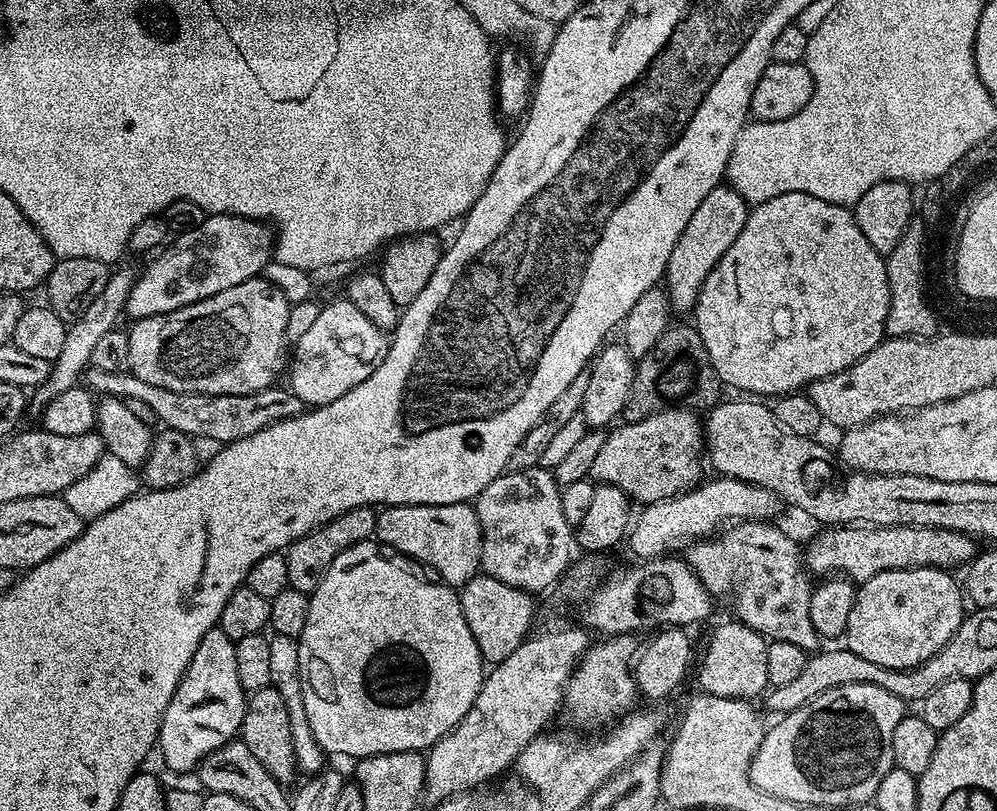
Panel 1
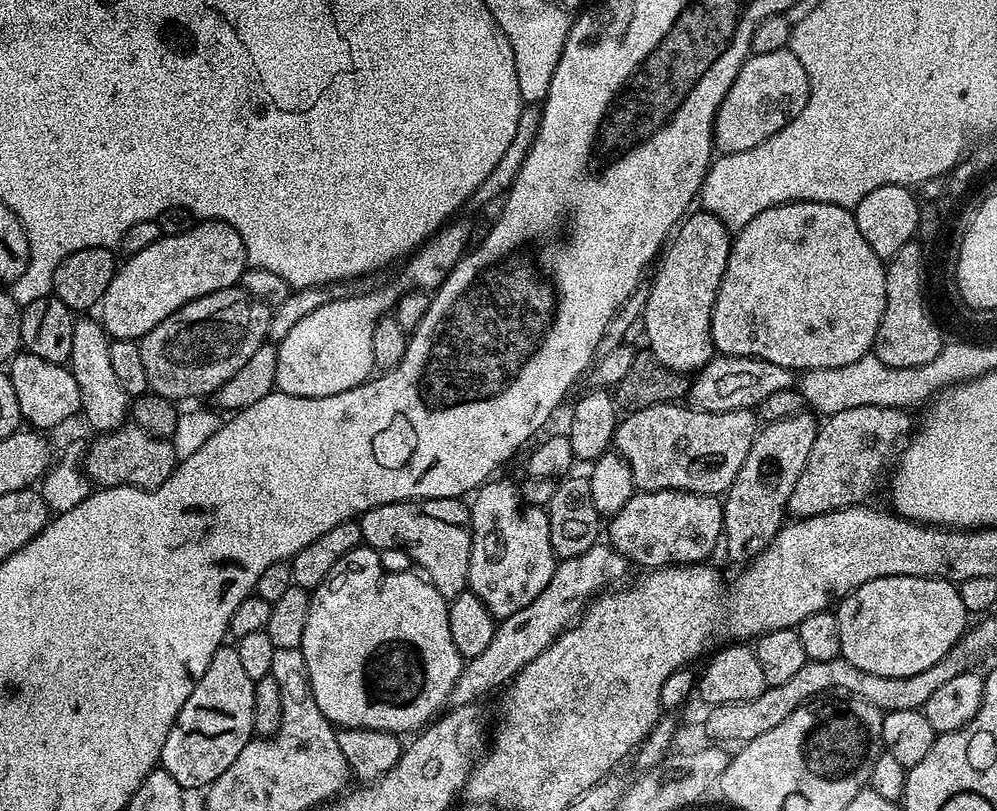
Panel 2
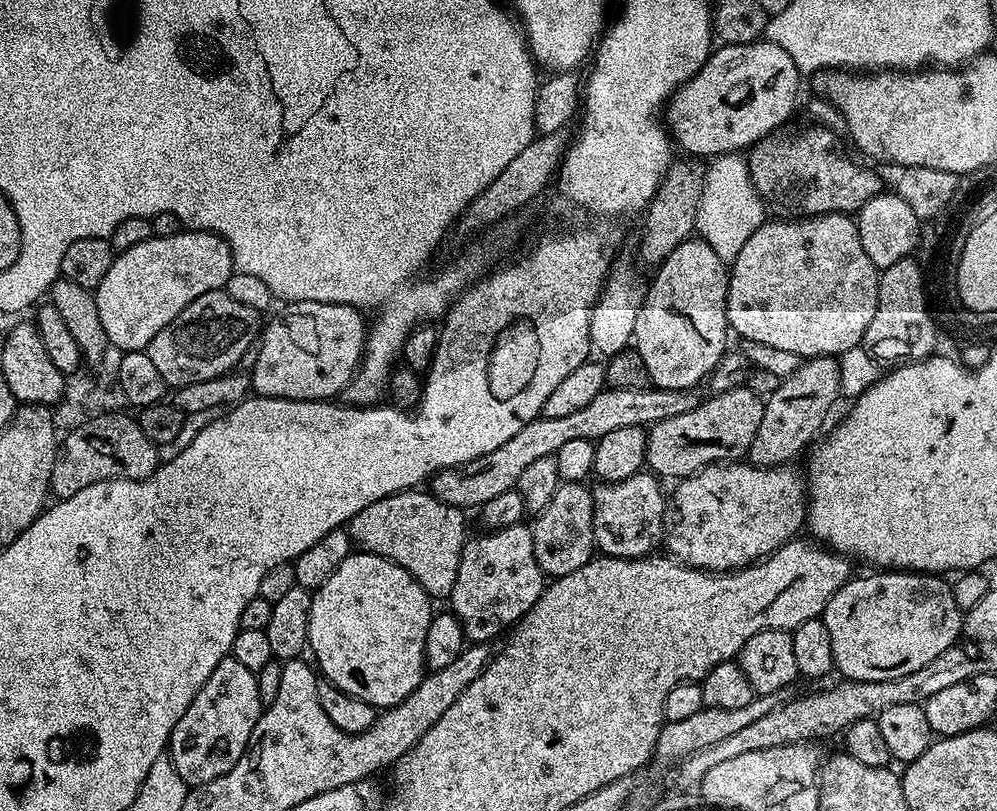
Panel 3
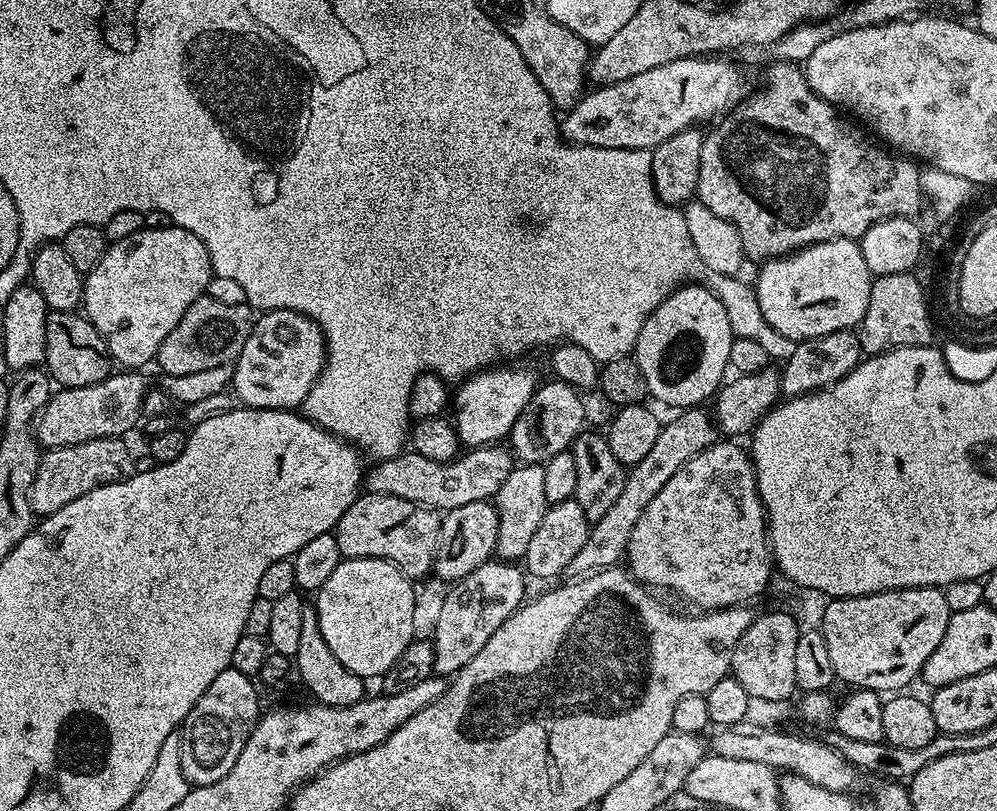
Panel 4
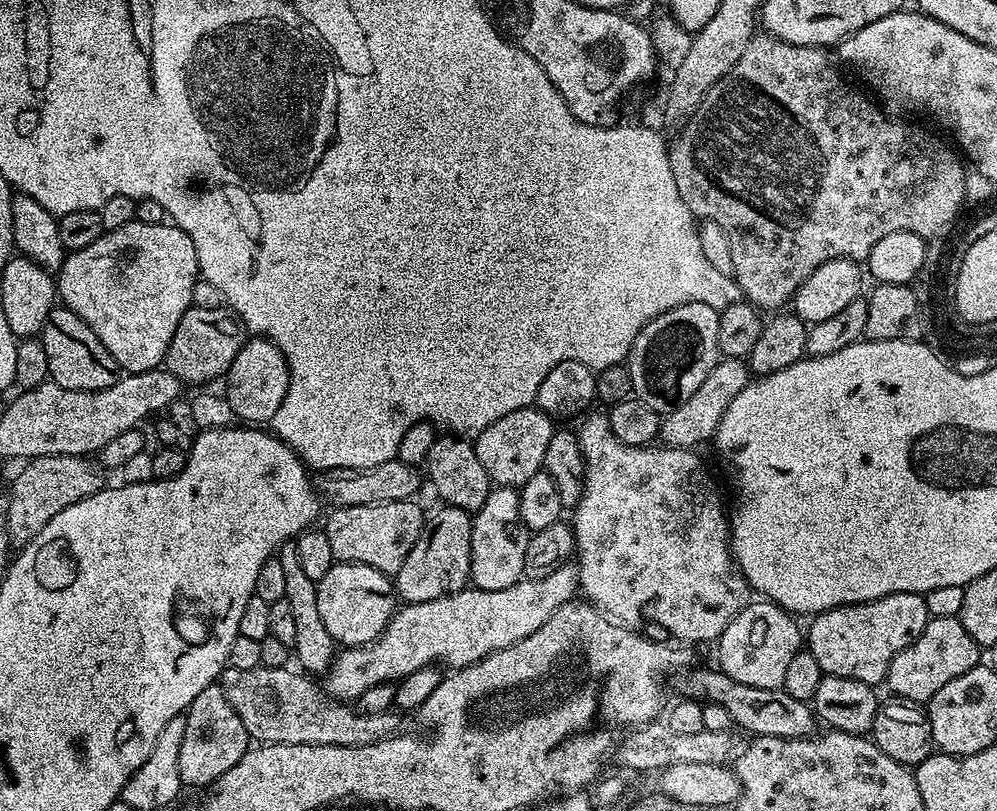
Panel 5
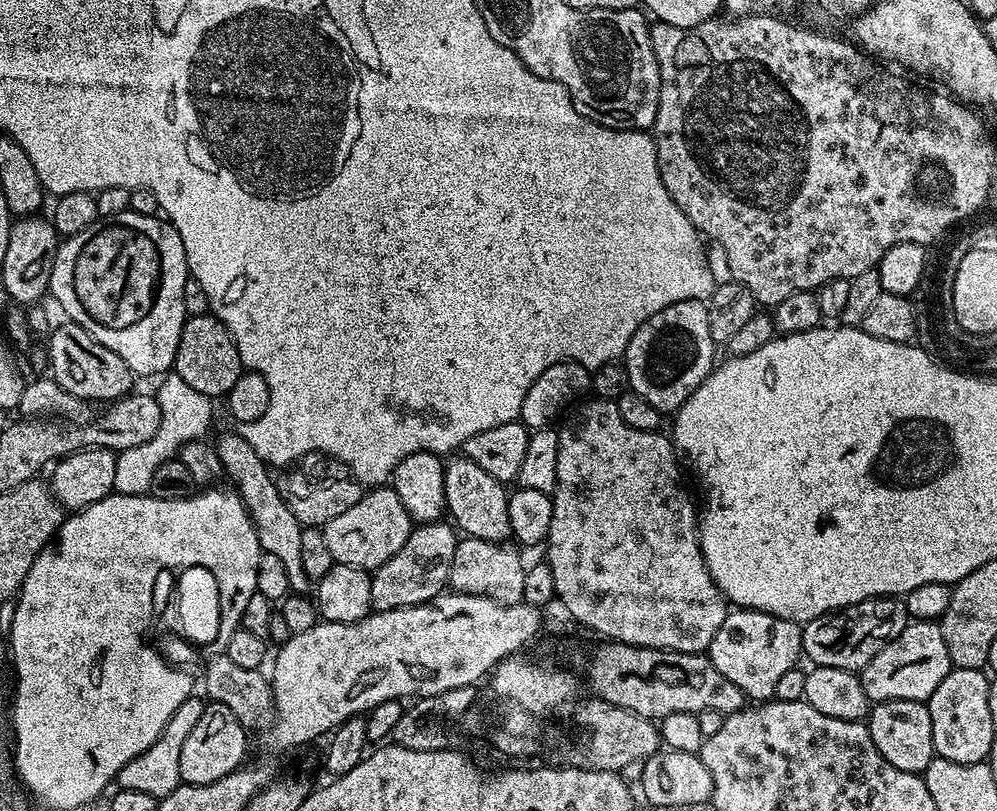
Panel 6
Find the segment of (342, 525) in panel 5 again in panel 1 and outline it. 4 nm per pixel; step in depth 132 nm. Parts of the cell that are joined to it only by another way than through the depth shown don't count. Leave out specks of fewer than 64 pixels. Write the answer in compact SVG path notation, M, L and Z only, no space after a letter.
M394 504L376 517L375 539L412 560L421 560L449 586L463 586L481 571L482 534L475 507L463 504Z

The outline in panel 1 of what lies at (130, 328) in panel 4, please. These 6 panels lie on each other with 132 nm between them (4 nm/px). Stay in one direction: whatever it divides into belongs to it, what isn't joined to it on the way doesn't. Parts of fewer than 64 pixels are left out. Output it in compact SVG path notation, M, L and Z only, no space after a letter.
M208 214L201 225L181 231L177 236L180 237L177 240L175 237L145 272L137 275L126 309L133 321L173 312L202 298L222 294L222 290L230 290L230 286L257 279L274 259L274 232L262 220Z

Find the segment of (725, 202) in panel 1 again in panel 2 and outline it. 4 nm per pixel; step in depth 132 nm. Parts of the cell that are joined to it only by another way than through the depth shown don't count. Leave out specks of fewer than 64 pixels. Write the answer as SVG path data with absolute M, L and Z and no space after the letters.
M696 210L685 215L675 229L674 235L667 241L666 247L655 265L655 268L657 267L656 277L650 280L648 301L642 317L644 336L646 341L648 340L647 351L651 352L652 357L662 366L675 372L692 374L703 368L712 359L714 355L712 311L716 301L716 291L722 282L722 274L726 270L726 262L731 249L732 240L728 227L717 216L703 210Z

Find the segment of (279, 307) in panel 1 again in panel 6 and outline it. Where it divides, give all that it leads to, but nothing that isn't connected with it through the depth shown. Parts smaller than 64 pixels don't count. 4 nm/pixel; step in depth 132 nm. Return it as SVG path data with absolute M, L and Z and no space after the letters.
M190 316L182 326L182 338L178 338L178 354L174 372L181 376L193 390L211 398L227 397L228 391L238 382L242 371L238 346L217 316Z

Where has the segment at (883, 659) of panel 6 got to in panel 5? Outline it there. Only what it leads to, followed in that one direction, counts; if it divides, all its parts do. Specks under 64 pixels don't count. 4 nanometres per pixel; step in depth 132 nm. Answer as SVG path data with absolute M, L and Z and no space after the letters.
M931 618L924 633L890 662L886 688L901 701L927 702L946 682L954 682L958 674L966 674L966 670L976 667L981 660L981 645L966 634L966 626L962 626L960 619Z

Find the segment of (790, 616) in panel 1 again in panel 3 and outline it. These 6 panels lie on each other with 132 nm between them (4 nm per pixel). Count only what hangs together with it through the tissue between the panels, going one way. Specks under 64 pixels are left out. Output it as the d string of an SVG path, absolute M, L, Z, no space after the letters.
M642 470L622 482L597 483L592 488L594 506L594 542L603 555L627 560L639 560L657 551L666 536L666 492L660 489L661 481L651 471Z

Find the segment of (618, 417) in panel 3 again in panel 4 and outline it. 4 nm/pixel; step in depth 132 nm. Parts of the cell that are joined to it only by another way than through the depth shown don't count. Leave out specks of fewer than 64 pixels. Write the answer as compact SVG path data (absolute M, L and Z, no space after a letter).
M504 446L468 448L455 460L446 462L434 462L430 458L422 458L422 454L404 450L389 460L375 461L367 469L362 484L374 494L406 498L406 502L414 502L423 508L431 508L437 514L443 514L458 506L467 506L470 502L492 500L498 494L502 482L506 482L506 474L510 474L512 467L514 457Z

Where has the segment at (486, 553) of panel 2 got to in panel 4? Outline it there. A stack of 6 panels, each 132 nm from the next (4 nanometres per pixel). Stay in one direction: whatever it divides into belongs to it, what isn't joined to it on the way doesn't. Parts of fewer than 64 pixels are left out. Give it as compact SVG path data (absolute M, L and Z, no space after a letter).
M493 558L449 587L452 589L445 594L436 612L436 629L430 633L436 659L432 667L435 675L455 676L474 654L478 654L478 650L482 650L482 646L486 646L486 642L490 642L490 634L494 634L494 630L498 630L498 626L525 603L524 580L525 573L515 563Z

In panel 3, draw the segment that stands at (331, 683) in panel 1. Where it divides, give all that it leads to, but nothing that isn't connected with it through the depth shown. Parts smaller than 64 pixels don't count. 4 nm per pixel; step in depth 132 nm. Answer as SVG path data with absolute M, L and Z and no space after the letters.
M363 550L353 551L352 555L346 558L346 562L342 562L342 566L338 566L338 570L334 570L334 574L330 574L330 578L326 578L326 582L322 582L322 586L312 592L308 648L310 652L316 655L314 664L318 669L319 675L323 677L323 679L325 676L325 678L332 683L329 685L331 685L335 691L350 694L354 698L366 702L374 709L387 710L393 708L398 702L402 702L406 699L407 696L424 681L426 675L426 665L424 662L426 636L430 630L430 622L434 615L434 607L432 608L431 603L433 604L433 601L430 599L428 593L424 591L423 586L421 586L405 568L399 568L394 562L390 562L381 556L376 556L373 552L365 552Z

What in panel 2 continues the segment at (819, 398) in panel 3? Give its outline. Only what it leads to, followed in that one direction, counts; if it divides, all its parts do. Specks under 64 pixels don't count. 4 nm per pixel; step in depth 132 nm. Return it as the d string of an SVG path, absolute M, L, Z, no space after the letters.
M801 410L797 416L765 423L757 431L750 446L750 454L746 454L742 470L738 470L738 478L734 478L722 500L722 552L724 548L724 556L730 563L747 565L755 556L766 550L768 543L784 527L788 499L814 446L818 427L818 420L815 418L817 419L811 411Z

